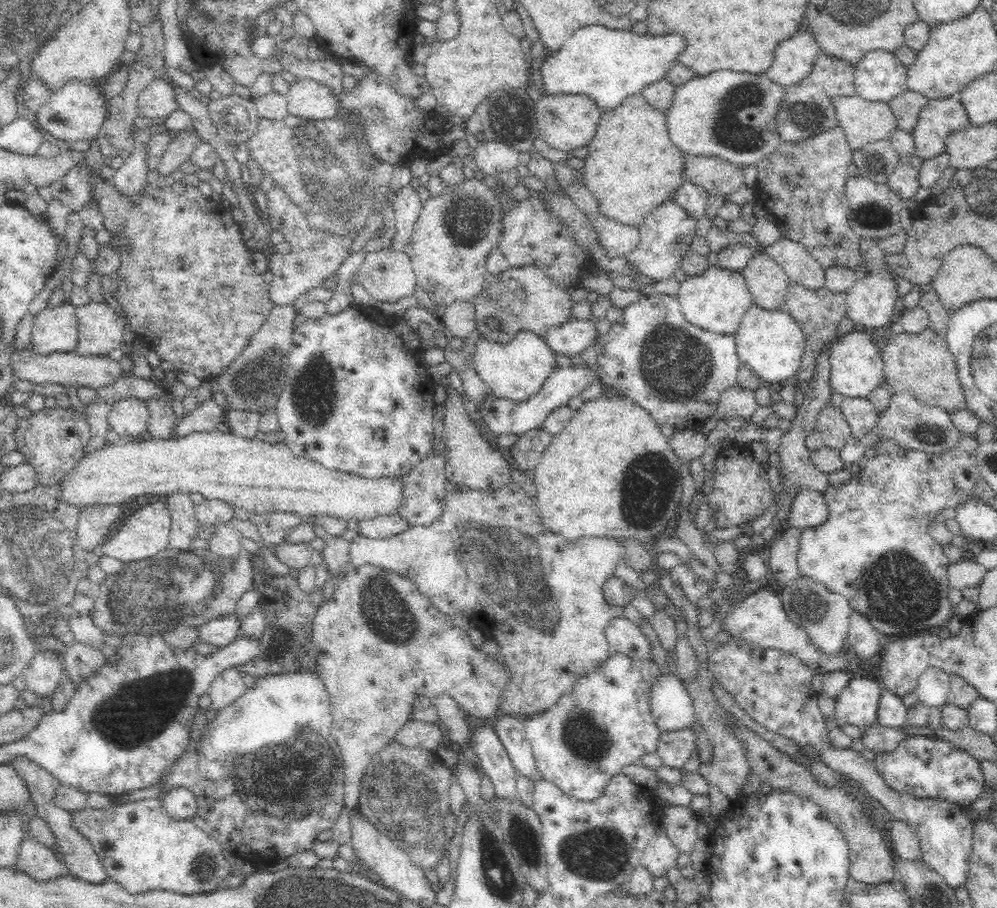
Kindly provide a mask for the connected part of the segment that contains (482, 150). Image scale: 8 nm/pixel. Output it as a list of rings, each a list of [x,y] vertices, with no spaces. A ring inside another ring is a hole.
[[[492,140],[479,141],[472,160],[473,167],[484,174],[495,175],[498,171],[510,171],[519,164],[519,151],[511,143]]]

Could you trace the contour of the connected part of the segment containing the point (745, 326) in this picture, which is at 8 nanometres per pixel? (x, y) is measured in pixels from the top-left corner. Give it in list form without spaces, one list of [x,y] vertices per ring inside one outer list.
[[[754,303],[745,312],[742,324],[735,333],[735,343],[737,346],[737,353],[741,362],[745,362],[748,366],[764,380],[770,383],[792,381],[798,370],[802,357],[804,356],[805,346],[807,343],[806,333],[800,329],[800,325],[789,313],[789,310],[784,306],[772,308],[768,310],[758,303]]]

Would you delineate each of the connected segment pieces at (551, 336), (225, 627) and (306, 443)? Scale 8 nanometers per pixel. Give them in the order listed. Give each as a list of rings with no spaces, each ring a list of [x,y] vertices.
[[[568,320],[550,329],[544,338],[556,354],[571,356],[592,346],[598,340],[598,330],[592,321]]]
[[[235,611],[216,617],[199,626],[199,640],[223,647],[241,636],[243,619],[238,618]]]
[[[347,308],[346,310],[341,311],[338,314],[329,315],[326,312],[319,316],[316,319],[309,319],[306,324],[296,328],[293,333],[293,341],[291,344],[291,351],[289,354],[289,365],[285,370],[285,378],[284,382],[282,382],[281,393],[279,399],[277,400],[277,404],[275,406],[275,411],[277,412],[279,428],[284,431],[285,434],[285,443],[288,445],[288,448],[295,454],[296,456],[305,456],[306,458],[311,458],[312,460],[316,460],[321,462],[324,467],[330,469],[337,469],[344,473],[354,474],[356,476],[362,476],[363,478],[369,479],[377,479],[377,478],[394,478],[402,475],[408,474],[410,470],[418,462],[420,462],[423,458],[426,458],[432,455],[437,449],[438,443],[436,442],[434,436],[434,408],[436,408],[437,403],[434,401],[434,385],[436,381],[432,378],[426,370],[428,370],[428,366],[425,364],[423,353],[426,351],[426,348],[422,344],[422,339],[420,337],[420,332],[418,332],[420,322],[418,323],[417,328],[412,328],[410,326],[410,322],[406,322],[406,316],[403,314],[399,315],[385,315],[382,311],[378,312],[378,310],[358,310],[358,308]]]

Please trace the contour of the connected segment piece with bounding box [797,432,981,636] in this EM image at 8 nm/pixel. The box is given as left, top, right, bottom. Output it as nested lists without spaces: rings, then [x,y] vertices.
[[[962,432],[959,445],[939,455],[907,449],[892,441],[883,440],[876,446],[876,455],[868,459],[860,474],[844,485],[830,485],[826,497],[829,517],[821,526],[802,530],[797,567],[799,574],[823,582],[830,590],[844,595],[854,610],[865,612],[872,626],[881,633],[914,634],[930,626],[937,629],[956,614],[950,601],[950,583],[947,575],[950,562],[942,551],[942,544],[926,532],[926,516],[943,507],[954,507],[966,498],[981,478],[976,462],[977,439]]]

